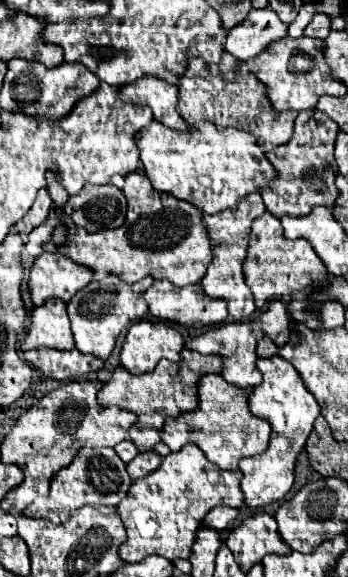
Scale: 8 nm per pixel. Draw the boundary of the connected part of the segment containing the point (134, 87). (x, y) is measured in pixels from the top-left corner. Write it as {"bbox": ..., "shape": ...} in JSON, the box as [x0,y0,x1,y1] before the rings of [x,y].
{"bbox":[119,76,187,130],"shape":[[[145,76],[137,82],[131,82],[127,90],[119,90],[121,98],[131,104],[143,104],[153,110],[153,116],[157,122],[175,128],[175,130],[187,130],[187,122],[177,114],[177,86],[161,82],[159,78]]]}

